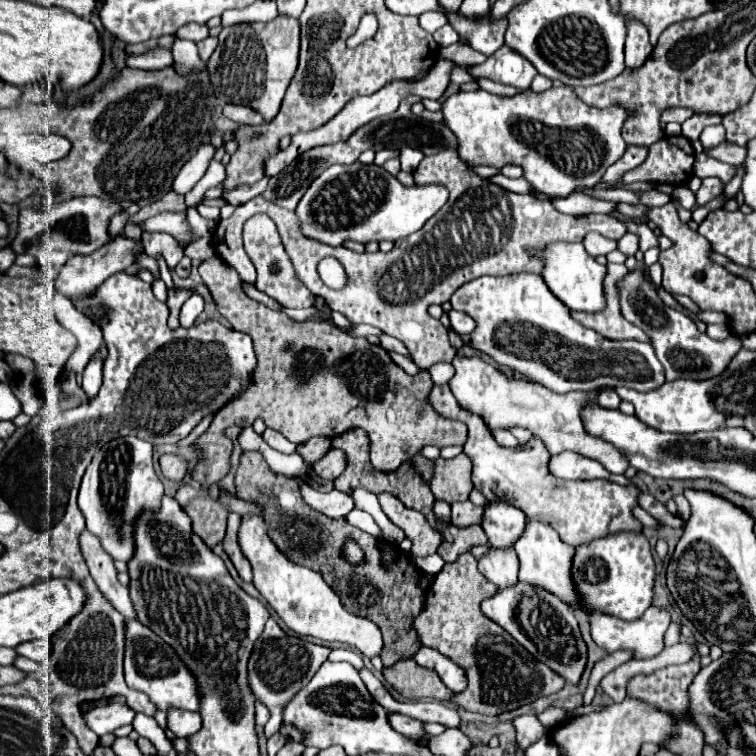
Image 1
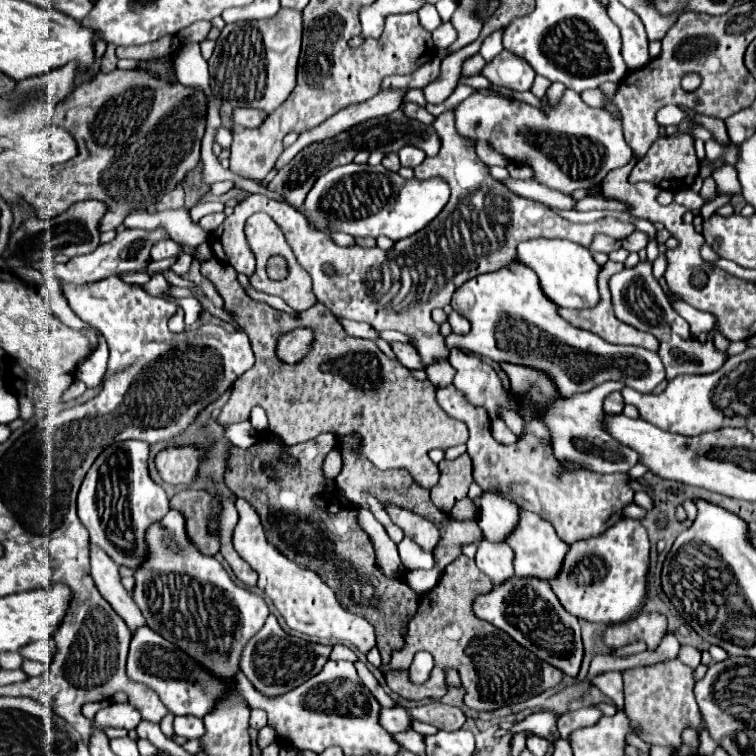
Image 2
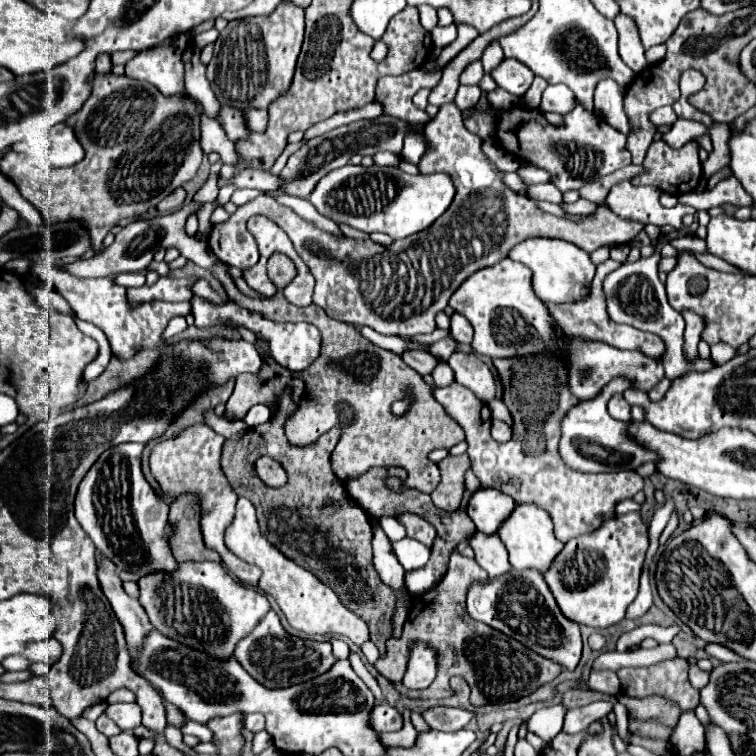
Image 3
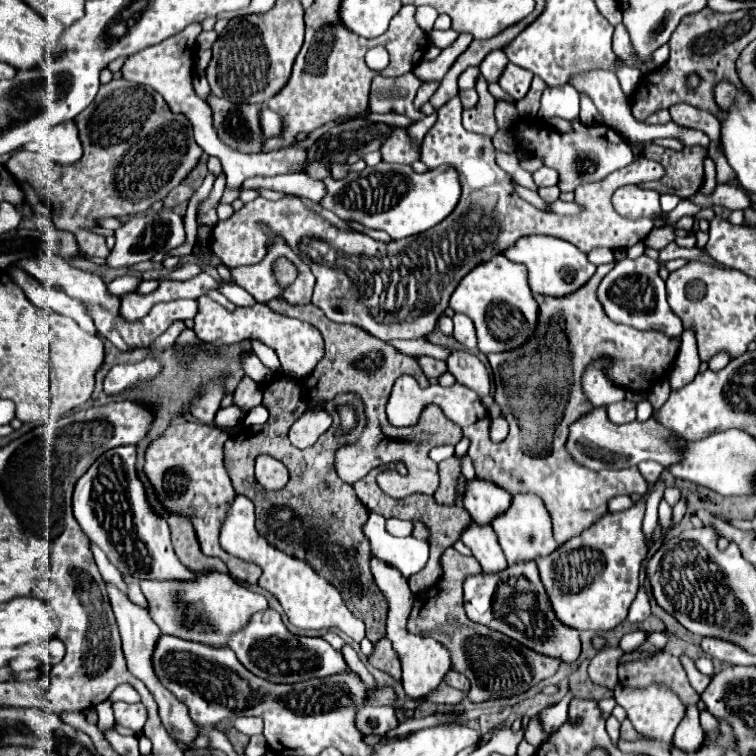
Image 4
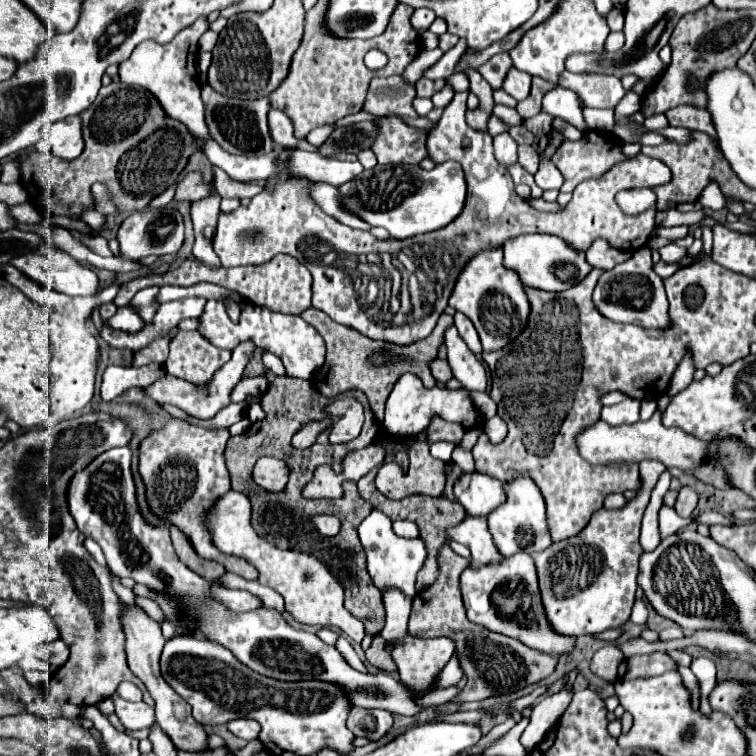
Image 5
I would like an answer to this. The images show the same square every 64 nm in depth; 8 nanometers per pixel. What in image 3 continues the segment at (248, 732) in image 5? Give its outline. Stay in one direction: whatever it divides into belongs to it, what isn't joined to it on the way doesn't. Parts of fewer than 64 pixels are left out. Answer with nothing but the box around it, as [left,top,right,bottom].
[244,714,264,732]

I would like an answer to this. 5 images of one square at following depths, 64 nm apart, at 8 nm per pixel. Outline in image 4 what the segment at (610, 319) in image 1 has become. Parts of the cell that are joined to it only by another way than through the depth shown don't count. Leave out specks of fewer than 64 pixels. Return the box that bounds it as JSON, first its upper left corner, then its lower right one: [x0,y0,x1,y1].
[386,264,680,544]

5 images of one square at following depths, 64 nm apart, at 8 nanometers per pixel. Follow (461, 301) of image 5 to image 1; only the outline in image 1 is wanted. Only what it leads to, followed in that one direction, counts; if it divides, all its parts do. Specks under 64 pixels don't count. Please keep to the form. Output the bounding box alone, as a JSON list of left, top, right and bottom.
[450,274,664,392]

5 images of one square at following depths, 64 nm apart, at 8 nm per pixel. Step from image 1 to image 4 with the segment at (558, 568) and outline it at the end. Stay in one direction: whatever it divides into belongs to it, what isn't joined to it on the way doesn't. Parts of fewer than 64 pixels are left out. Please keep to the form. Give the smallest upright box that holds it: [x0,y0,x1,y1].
[492,494,558,564]

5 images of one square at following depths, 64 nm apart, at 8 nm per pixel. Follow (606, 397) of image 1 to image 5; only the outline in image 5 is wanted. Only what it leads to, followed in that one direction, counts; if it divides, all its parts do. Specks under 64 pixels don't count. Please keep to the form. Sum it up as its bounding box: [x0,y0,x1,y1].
[602,398,640,426]

